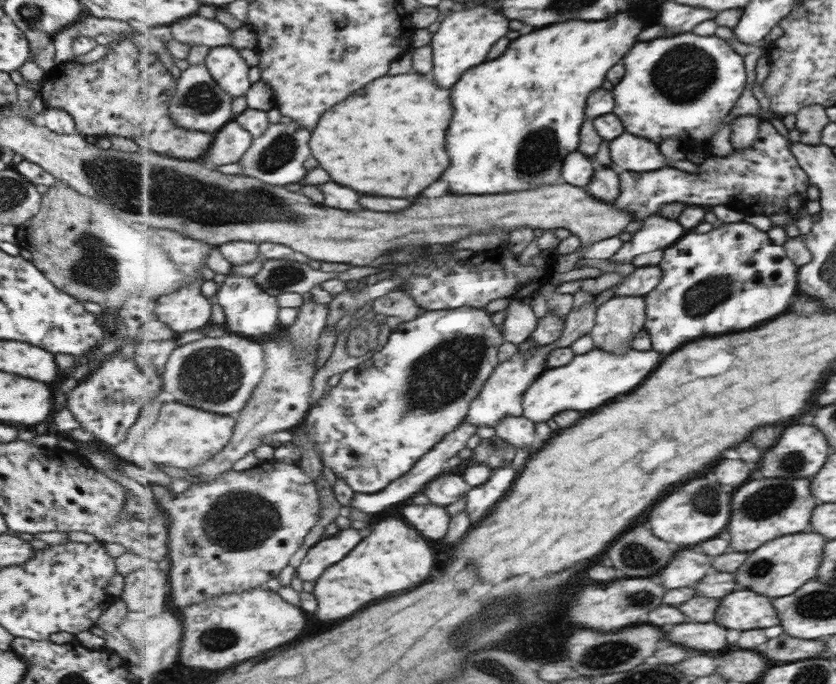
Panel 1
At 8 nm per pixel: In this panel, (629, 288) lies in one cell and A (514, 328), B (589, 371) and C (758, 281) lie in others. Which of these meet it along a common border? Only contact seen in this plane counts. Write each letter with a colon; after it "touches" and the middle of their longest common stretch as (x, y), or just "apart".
A: apart
B: apart
C: touches (659, 282)

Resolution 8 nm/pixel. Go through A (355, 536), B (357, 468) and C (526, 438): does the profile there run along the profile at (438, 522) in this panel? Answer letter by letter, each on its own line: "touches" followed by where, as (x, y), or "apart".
A: apart
B: apart
C: apart

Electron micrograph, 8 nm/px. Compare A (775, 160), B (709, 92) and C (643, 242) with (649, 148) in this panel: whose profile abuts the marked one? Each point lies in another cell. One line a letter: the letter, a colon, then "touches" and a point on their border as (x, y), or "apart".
A: touches (662, 168)
B: touches (642, 136)
C: apart

